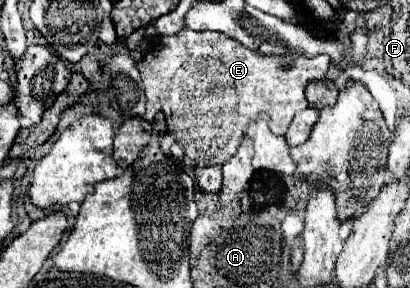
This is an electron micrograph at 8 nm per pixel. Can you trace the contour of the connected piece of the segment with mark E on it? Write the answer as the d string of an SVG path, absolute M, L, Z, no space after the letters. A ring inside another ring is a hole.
M185 29L173 37L153 37L149 43L149 49L145 51L143 61L137 67L143 79L143 91L147 97L145 119L153 123L157 111L163 111L165 121L167 121L167 133L175 137L185 157L189 159L185 161L183 157L181 163L191 165L191 167L209 167L209 165L227 163L237 153L237 147L247 127L253 121L257 121L263 113L269 115L269 129L275 135L285 135L295 113L309 107L307 97L305 97L307 83L323 81L327 77L329 57L319 55L319 57L309 59L309 57L299 55L289 69L281 69L277 57L259 55L223 33Z

